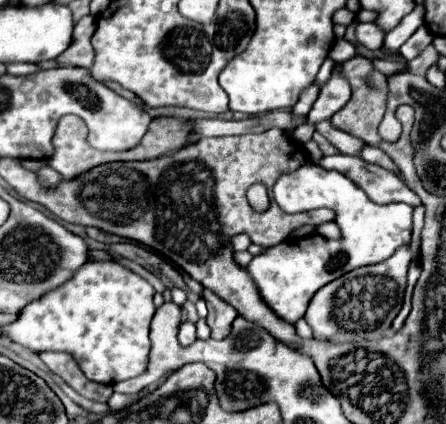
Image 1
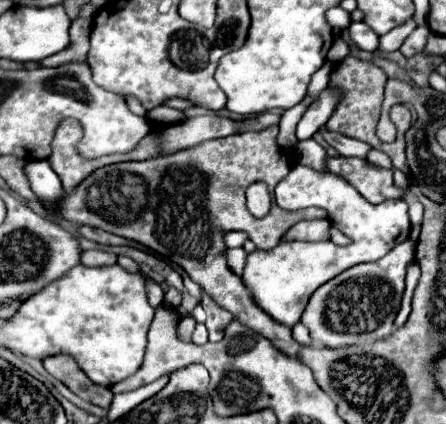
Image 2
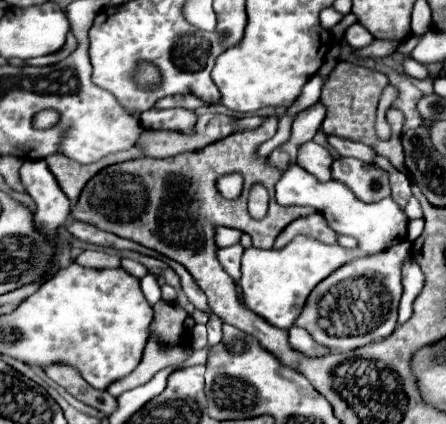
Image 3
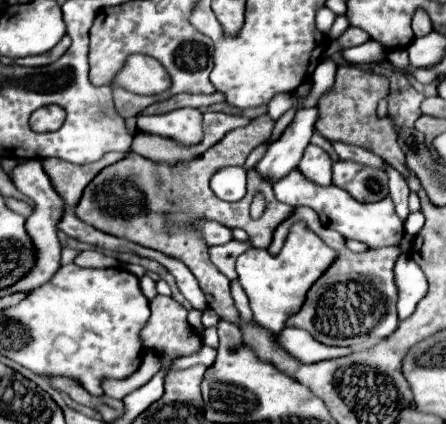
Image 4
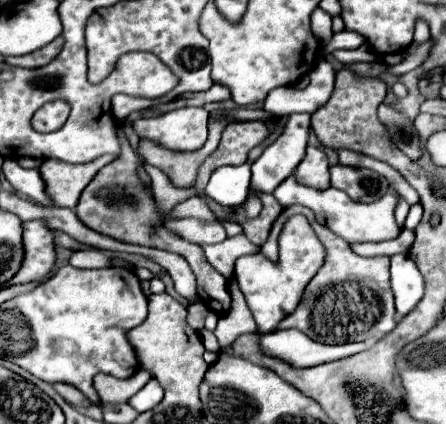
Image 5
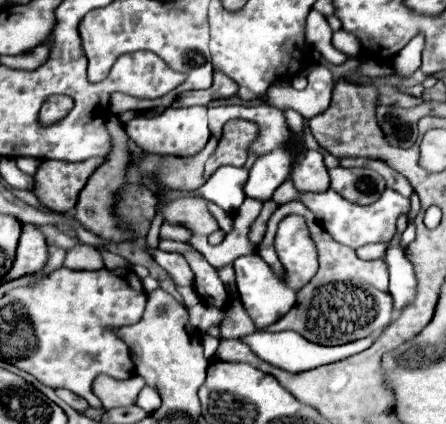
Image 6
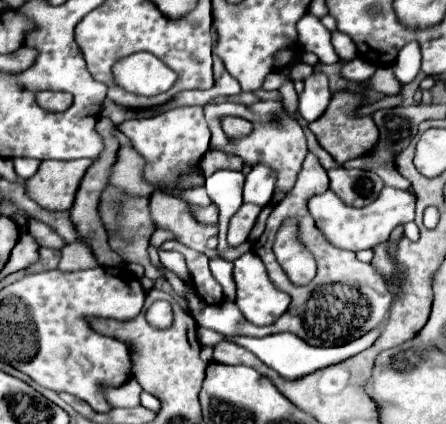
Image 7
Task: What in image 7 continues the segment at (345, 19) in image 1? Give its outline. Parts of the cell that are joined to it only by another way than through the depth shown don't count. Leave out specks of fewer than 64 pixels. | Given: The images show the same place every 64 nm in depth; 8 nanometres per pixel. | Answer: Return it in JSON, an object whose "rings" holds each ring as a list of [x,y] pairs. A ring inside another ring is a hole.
{"rings":[[[306,14],[300,22],[298,22],[298,40],[300,46],[306,52],[312,52],[318,56],[318,60],[322,64],[334,64],[338,62],[338,56],[330,44],[330,32],[320,24],[320,20],[312,14]]]}

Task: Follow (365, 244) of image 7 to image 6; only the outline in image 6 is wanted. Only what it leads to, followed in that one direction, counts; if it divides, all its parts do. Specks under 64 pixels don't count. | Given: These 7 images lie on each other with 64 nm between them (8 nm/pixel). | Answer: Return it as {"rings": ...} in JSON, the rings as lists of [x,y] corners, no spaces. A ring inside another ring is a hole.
{"rings":[[[291,179],[286,180],[281,184],[274,192],[272,199],[278,205],[285,204],[291,201],[291,197],[302,200],[312,212],[314,216],[318,218],[320,226],[338,242],[338,244],[344,244],[348,248],[357,250],[364,244],[376,244],[376,242],[390,242],[390,238],[394,236],[396,232],[396,220],[402,212],[410,212],[410,200],[402,194],[398,194],[396,190],[390,190],[386,188],[382,192],[382,196],[367,206],[360,206],[344,200],[342,196],[338,196],[338,192],[334,190],[326,190],[326,192],[320,192],[320,194],[314,194],[314,192],[300,193],[296,190]]]}

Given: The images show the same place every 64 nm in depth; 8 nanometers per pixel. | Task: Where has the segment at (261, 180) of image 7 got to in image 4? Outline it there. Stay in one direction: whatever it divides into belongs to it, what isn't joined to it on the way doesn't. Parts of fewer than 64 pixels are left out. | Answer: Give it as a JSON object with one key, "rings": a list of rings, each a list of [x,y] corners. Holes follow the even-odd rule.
{"rings":[[[316,108],[296,112],[294,120],[284,130],[284,134],[274,144],[268,146],[264,158],[254,168],[264,180],[274,184],[298,168],[300,156],[304,156],[304,148],[308,146],[310,136],[314,132],[316,116],[318,116]]]}

